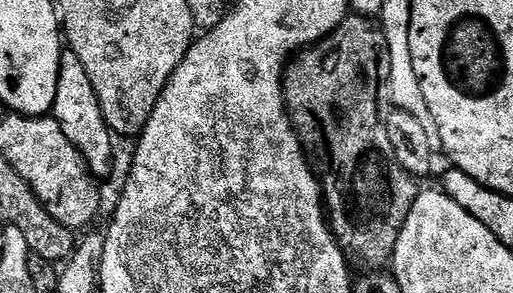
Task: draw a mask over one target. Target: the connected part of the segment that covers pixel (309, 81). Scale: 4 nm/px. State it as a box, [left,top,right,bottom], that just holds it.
[282,16,418,272]

